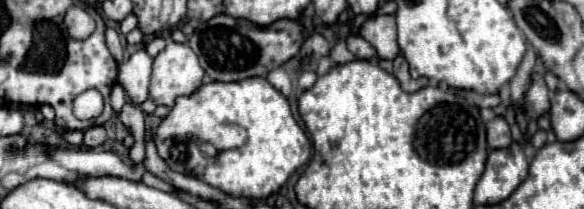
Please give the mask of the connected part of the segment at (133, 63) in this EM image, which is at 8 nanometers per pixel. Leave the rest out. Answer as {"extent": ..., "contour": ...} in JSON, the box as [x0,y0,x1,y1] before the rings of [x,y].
{"extent":[117,49,153,103],"contour":[[[139,49],[119,67],[117,81],[129,95],[131,103],[145,103],[149,99],[149,77],[151,77],[151,63],[153,59]]]}

